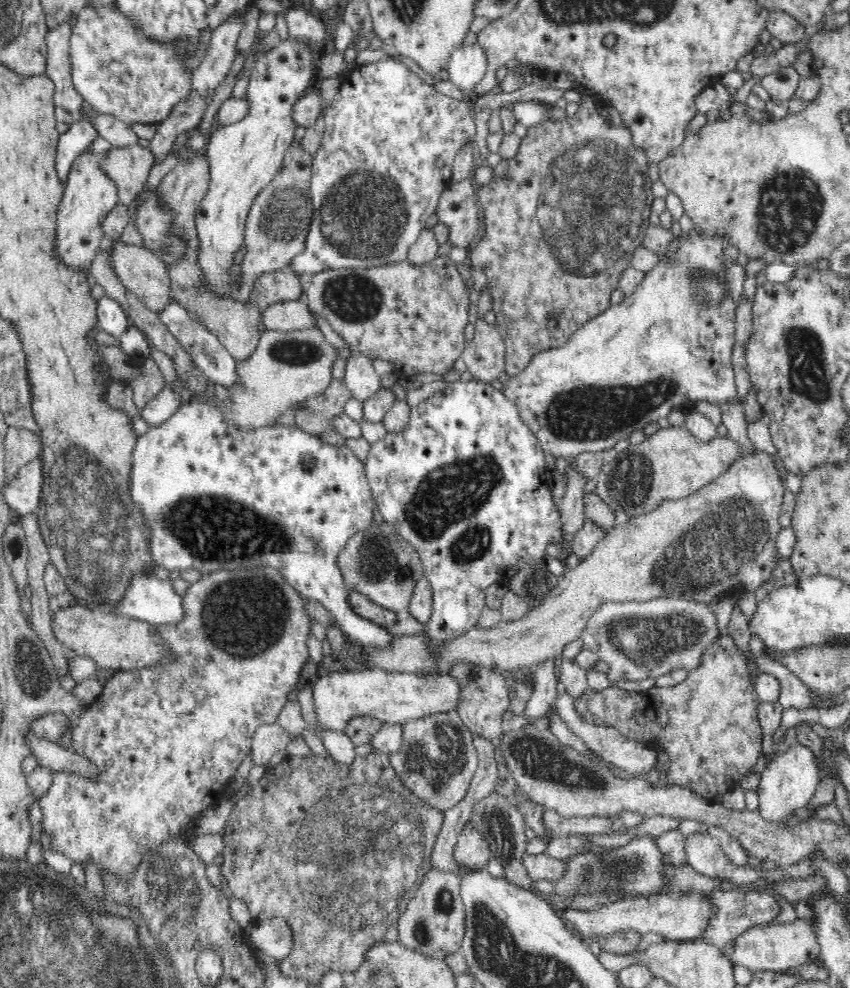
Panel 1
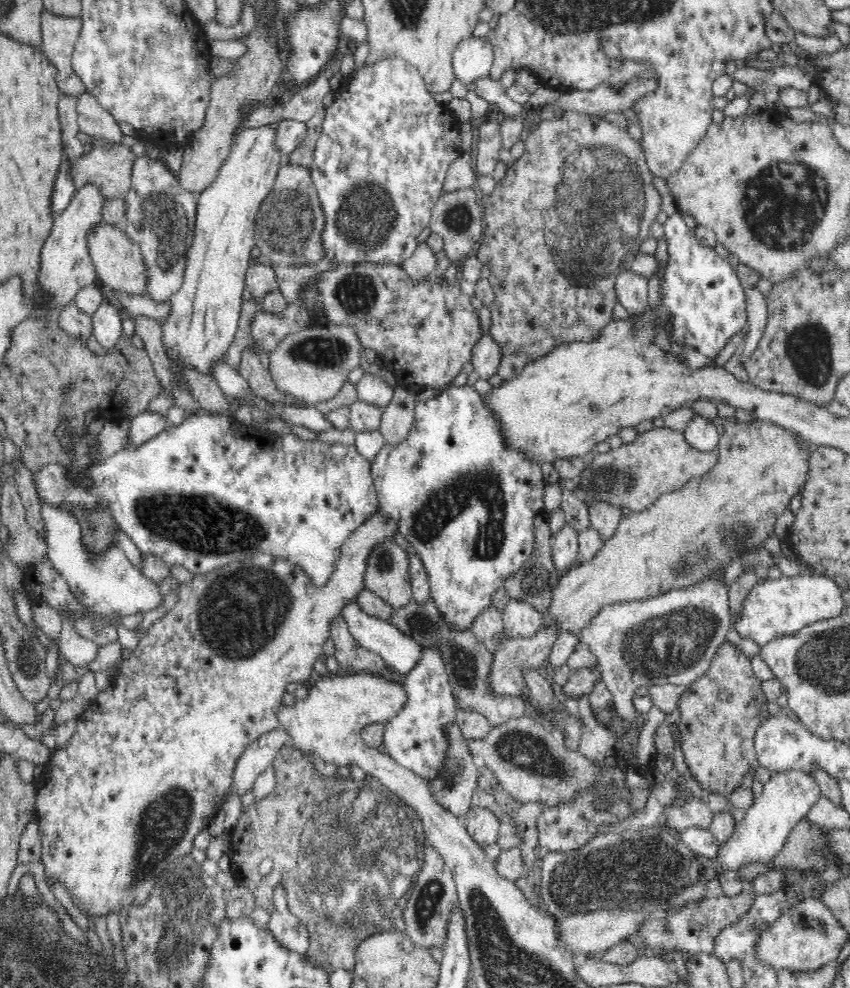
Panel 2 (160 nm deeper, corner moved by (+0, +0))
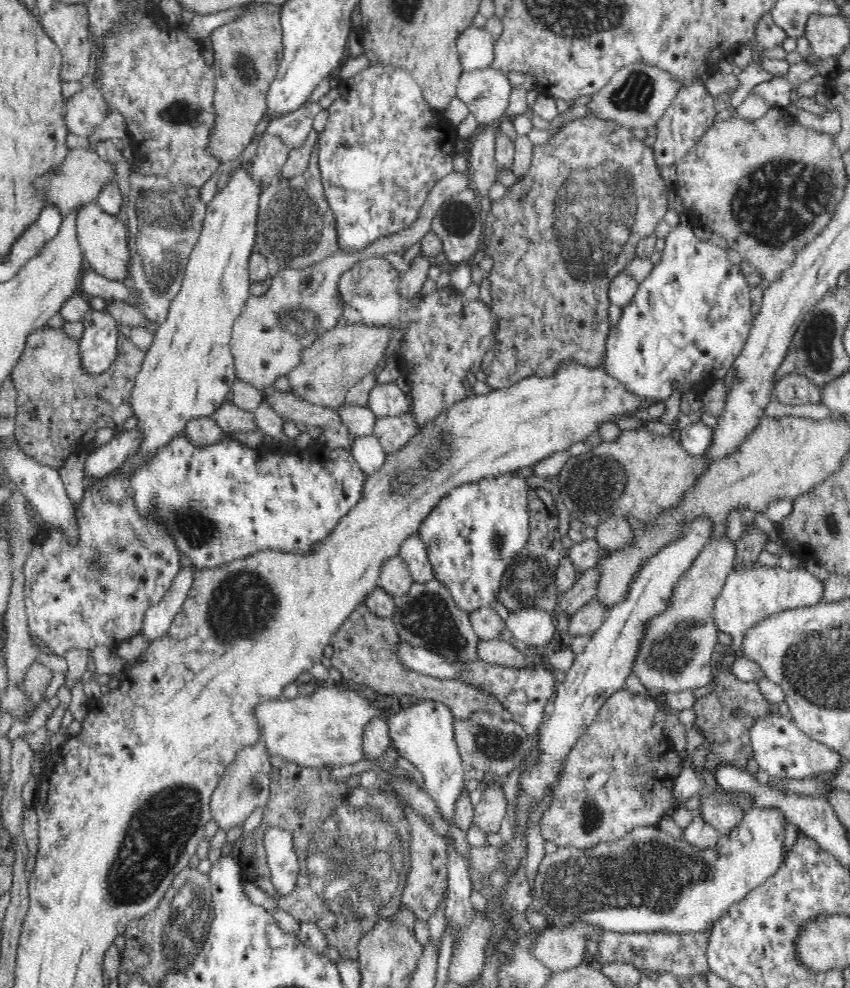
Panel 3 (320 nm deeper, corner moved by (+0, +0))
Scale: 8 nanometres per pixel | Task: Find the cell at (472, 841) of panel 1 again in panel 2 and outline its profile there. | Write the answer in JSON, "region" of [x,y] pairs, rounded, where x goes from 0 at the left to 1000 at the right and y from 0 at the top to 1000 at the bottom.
{"region":[[[555,818],[548,823],[551,845],[562,853],[565,858],[585,852],[589,830],[575,818]]]}

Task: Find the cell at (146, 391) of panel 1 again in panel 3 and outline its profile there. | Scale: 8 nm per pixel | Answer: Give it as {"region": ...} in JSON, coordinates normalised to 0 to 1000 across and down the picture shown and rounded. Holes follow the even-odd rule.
{"region":[[[51,331],[47,334],[42,334],[42,336],[38,336],[38,338],[33,339],[33,346],[29,350],[29,354],[27,355],[26,361],[22,363],[21,368],[14,373],[13,380],[16,386],[16,391],[19,392],[20,402],[20,414],[21,418],[19,423],[19,438],[18,442],[20,443],[20,448],[25,451],[25,454],[33,461],[36,462],[44,469],[56,471],[60,473],[68,472],[68,467],[64,470],[64,464],[67,464],[67,461],[76,460],[76,463],[80,463],[84,455],[87,454],[87,451],[95,448],[104,448],[107,446],[111,439],[118,433],[129,433],[135,438],[142,434],[145,431],[144,427],[153,422],[154,415],[153,411],[151,411],[151,403],[155,397],[155,393],[158,391],[161,377],[166,373],[168,368],[171,357],[167,354],[164,354],[156,347],[151,348],[151,352],[146,352],[146,354],[141,354],[138,356],[139,362],[136,362],[136,366],[129,369],[127,374],[124,374],[121,378],[116,380],[104,379],[104,376],[96,371],[94,354],[92,346],[87,345],[85,342],[81,342],[78,339],[75,332],[62,334],[61,332]],[[39,415],[45,415],[45,425],[36,425],[36,418]]]}

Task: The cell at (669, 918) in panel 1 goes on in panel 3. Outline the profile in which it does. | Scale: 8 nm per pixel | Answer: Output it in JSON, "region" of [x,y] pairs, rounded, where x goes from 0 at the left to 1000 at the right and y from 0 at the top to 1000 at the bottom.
{"region":[[[680,932],[665,937],[649,936],[638,942],[624,957],[624,965],[647,984],[667,983],[687,973],[689,957],[702,955],[708,941]]]}

